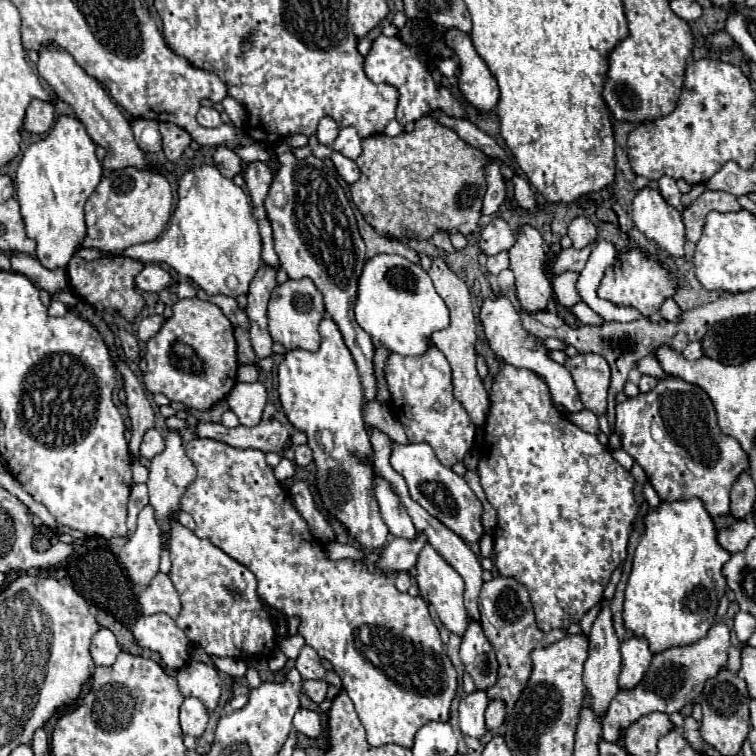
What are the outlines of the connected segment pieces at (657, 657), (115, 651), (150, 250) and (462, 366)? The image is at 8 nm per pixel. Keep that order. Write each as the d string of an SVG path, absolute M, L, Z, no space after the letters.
M718 622L698 642L692 642L690 646L672 646L670 650L654 654L642 682L630 690L618 690L616 698L612 700L610 710L602 720L602 734L606 734L606 740L618 742L620 730L626 730L634 720L638 720L644 714L656 710L672 714L682 710L684 704L688 704L702 692L706 680L714 678L714 674L718 674L718 670L726 664L728 648L730 648L730 630L726 624Z
M100 628L96 632L96 636L92 638L90 652L92 652L94 664L98 664L98 666L112 666L116 656L120 654L120 646L116 642L116 636L108 628Z
M200 166L188 170L178 182L178 206L172 214L170 226L162 238L152 242L130 246L122 252L124 258L132 258L144 264L166 262L178 274L188 276L194 284L198 284L206 294L224 294L224 296L240 296L248 292L248 284L262 266L262 240L258 234L258 224L252 216L252 206L248 194L238 188L230 178L222 176L214 166Z
M434 258L432 260L432 268L430 268L430 278L436 286L436 292L444 298L446 306L450 308L450 326L446 330L434 332L432 334L432 344L446 356L446 360L450 362L452 368L452 386L454 386L454 398L464 406L464 410L468 412L470 420L480 428L486 422L486 414L488 414L488 392L482 384L482 378L476 372L476 320L472 314L472 300L470 300L470 292L464 284L464 280L460 280L442 258Z

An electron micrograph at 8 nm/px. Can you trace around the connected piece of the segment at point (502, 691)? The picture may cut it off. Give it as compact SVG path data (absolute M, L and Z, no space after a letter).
M494 576L492 580L482 584L480 590L480 618L482 618L482 630L490 644L496 650L496 658L500 664L498 670L498 682L496 686L488 688L486 694L490 700L504 700L508 708L514 708L514 702L518 700L520 692L524 690L530 674L532 674L532 658L530 652L540 646L548 646L560 638L564 638L568 632L558 630L558 632L542 632L538 630L534 622L534 608L530 594L524 584L520 584L514 578L506 576Z

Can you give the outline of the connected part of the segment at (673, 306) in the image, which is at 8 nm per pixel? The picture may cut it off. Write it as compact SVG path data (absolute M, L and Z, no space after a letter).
M666 298L666 302L662 302L662 306L660 306L660 314L662 314L662 318L676 322L680 318L680 308L672 298Z

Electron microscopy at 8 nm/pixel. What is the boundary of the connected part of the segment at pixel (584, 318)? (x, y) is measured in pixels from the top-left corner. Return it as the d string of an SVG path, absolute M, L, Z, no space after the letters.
M576 302L572 308L572 314L582 322L582 324L592 324L592 326L600 326L604 320L598 318L598 314L594 314L594 310L590 310L590 306L586 306L584 302Z

